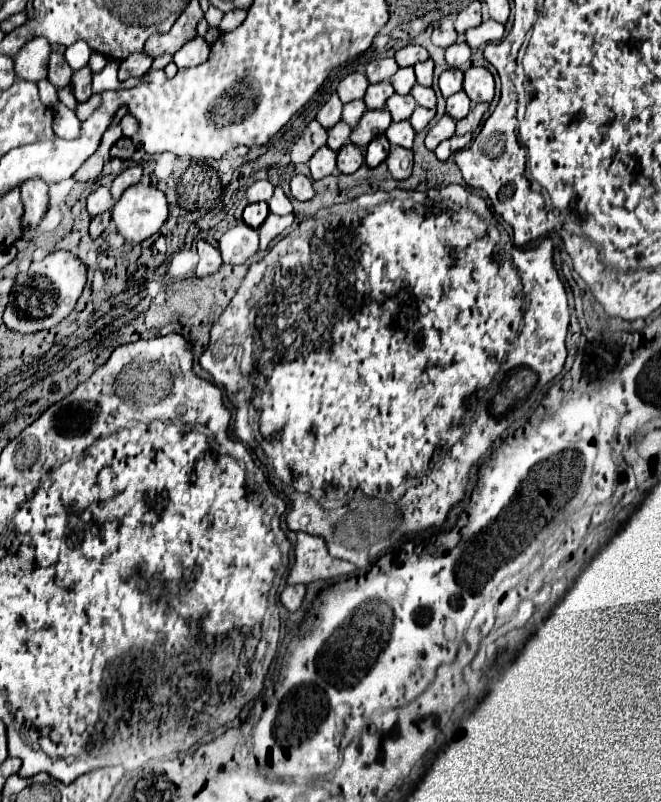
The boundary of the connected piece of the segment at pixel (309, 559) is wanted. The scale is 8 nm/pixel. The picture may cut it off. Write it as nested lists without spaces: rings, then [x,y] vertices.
[[[298,533],[296,541],[296,563],[290,571],[288,583],[312,583],[312,581],[332,581],[338,577],[352,575],[358,567],[350,561],[330,557],[326,539],[310,533]]]

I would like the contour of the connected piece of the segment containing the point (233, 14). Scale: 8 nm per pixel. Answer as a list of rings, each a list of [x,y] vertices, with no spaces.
[[[235,9],[224,14],[224,17],[219,25],[221,32],[229,32],[238,27],[246,18],[248,10]]]

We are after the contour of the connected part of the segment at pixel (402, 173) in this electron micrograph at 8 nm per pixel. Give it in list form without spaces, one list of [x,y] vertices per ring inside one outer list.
[[[392,147],[390,155],[386,159],[386,165],[394,179],[408,179],[412,175],[412,167],[414,167],[414,153],[408,149]]]

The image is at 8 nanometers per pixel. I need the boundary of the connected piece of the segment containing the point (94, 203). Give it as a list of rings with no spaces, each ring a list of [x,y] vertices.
[[[100,185],[94,193],[88,195],[86,203],[88,203],[88,213],[90,213],[92,217],[94,217],[94,215],[100,215],[100,213],[104,213],[104,211],[110,211],[110,207],[112,207],[110,187]]]

